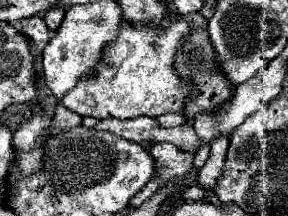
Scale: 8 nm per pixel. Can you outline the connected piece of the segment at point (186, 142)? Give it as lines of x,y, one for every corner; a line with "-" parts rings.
184,123
184,125
178,125
174,129
162,129
162,141
166,143
174,143
178,149
184,151
190,151
198,139
196,139
196,133
194,133
194,127

